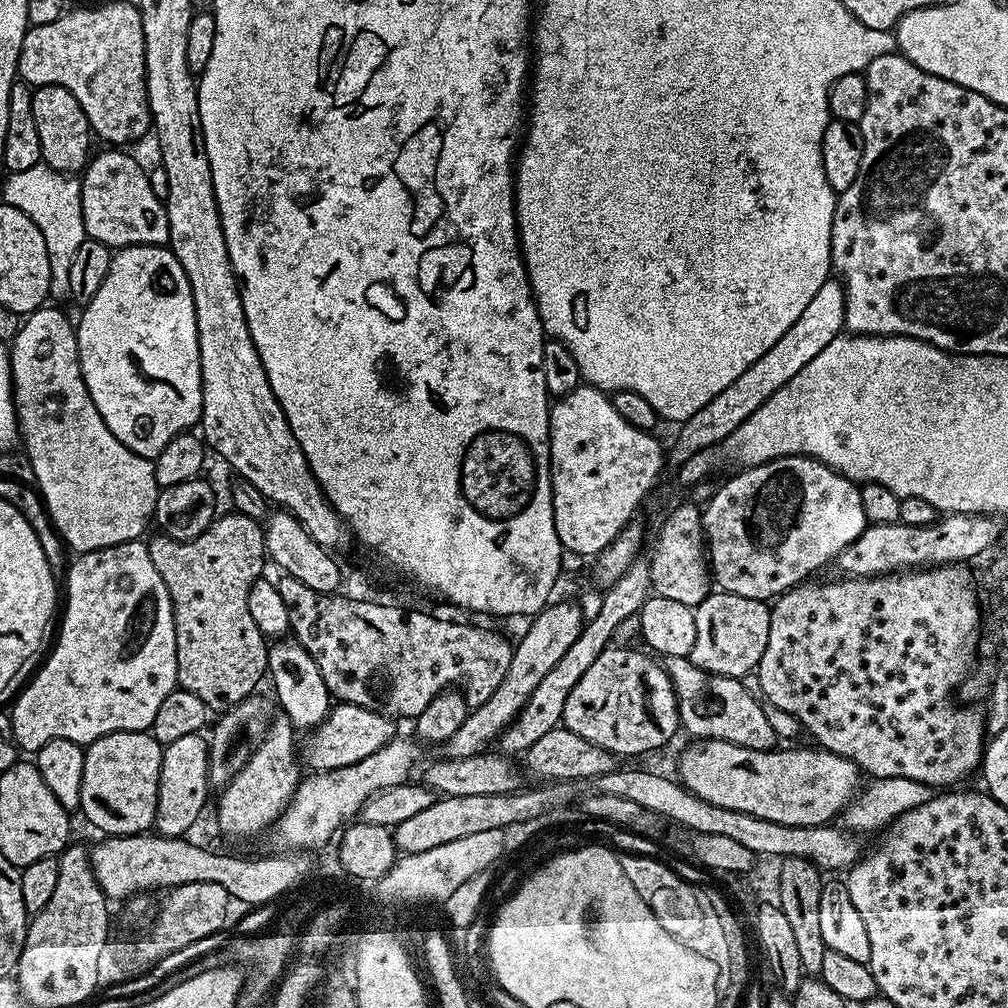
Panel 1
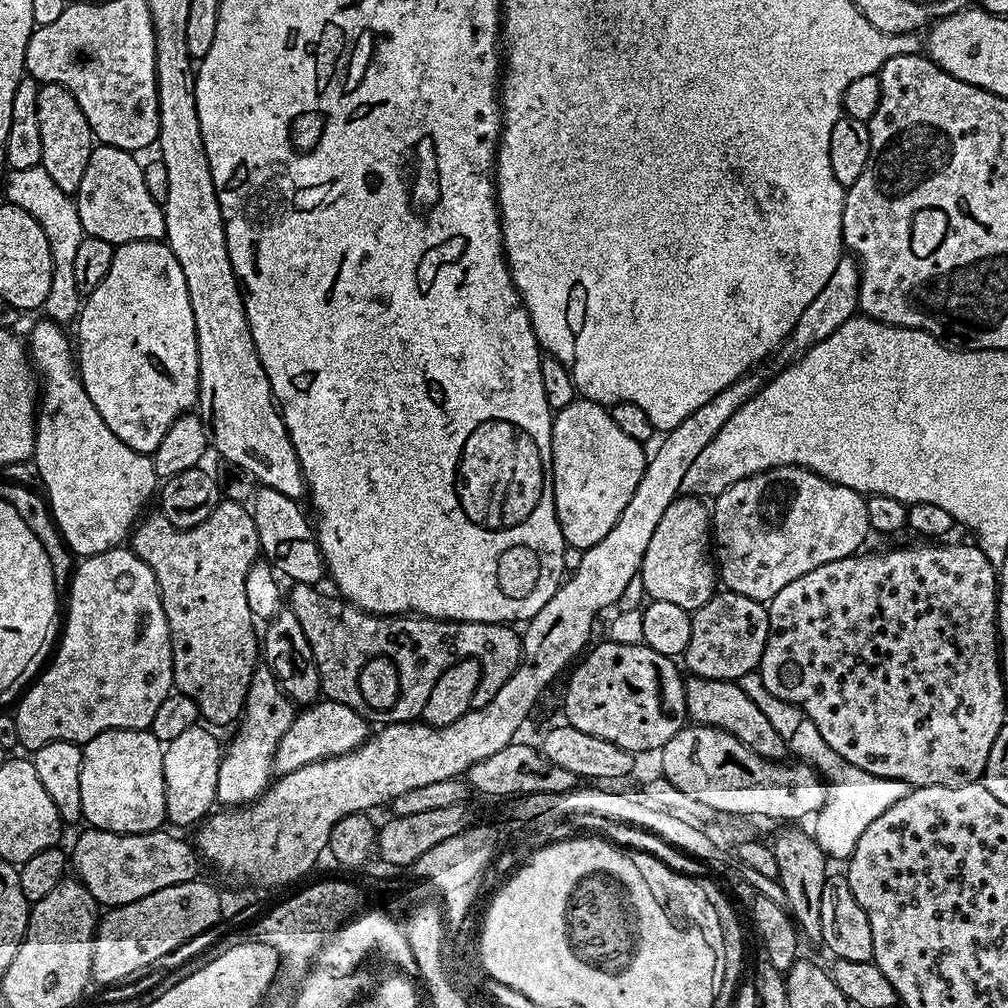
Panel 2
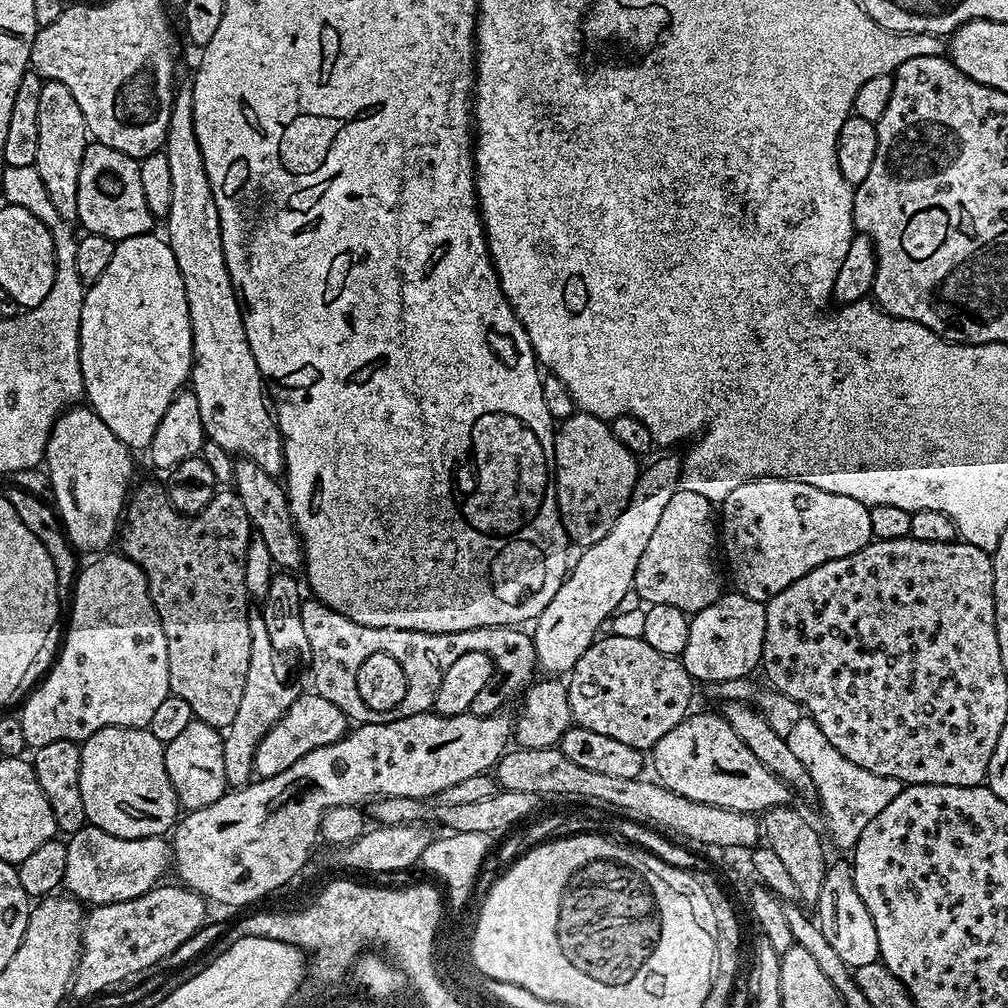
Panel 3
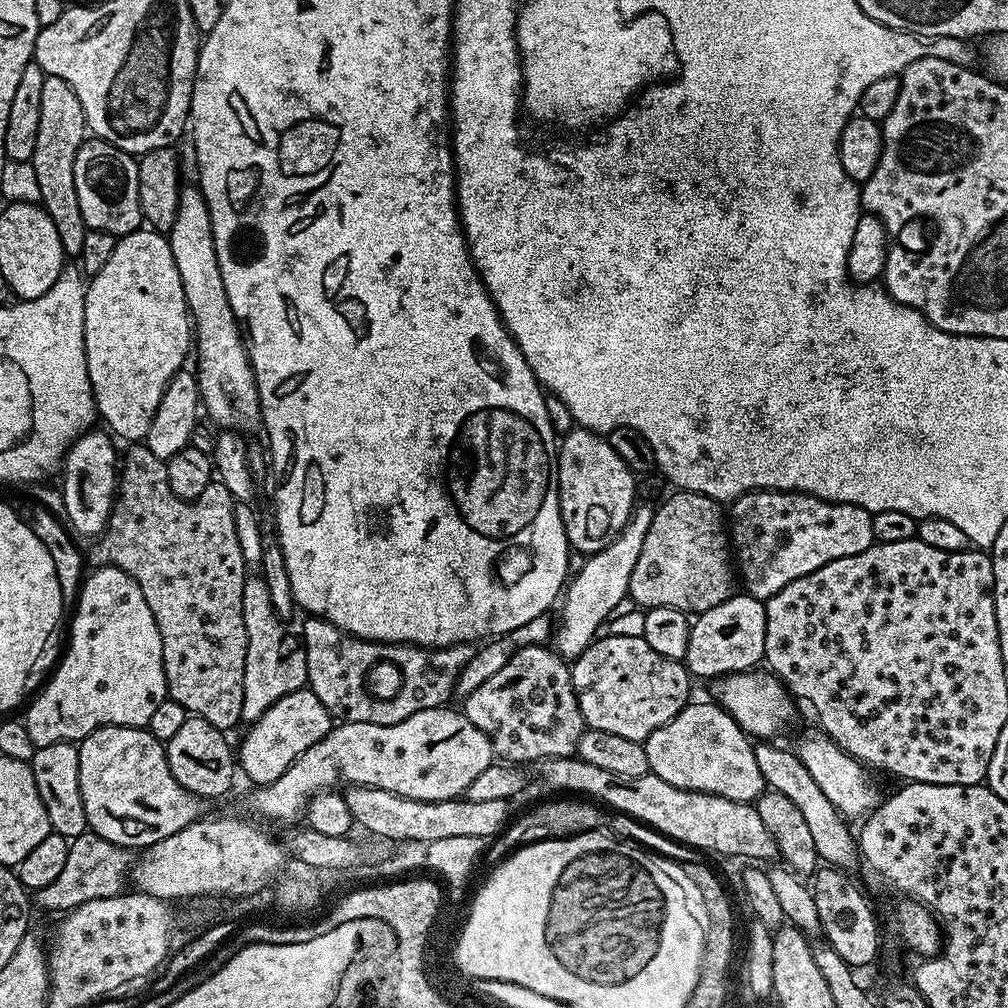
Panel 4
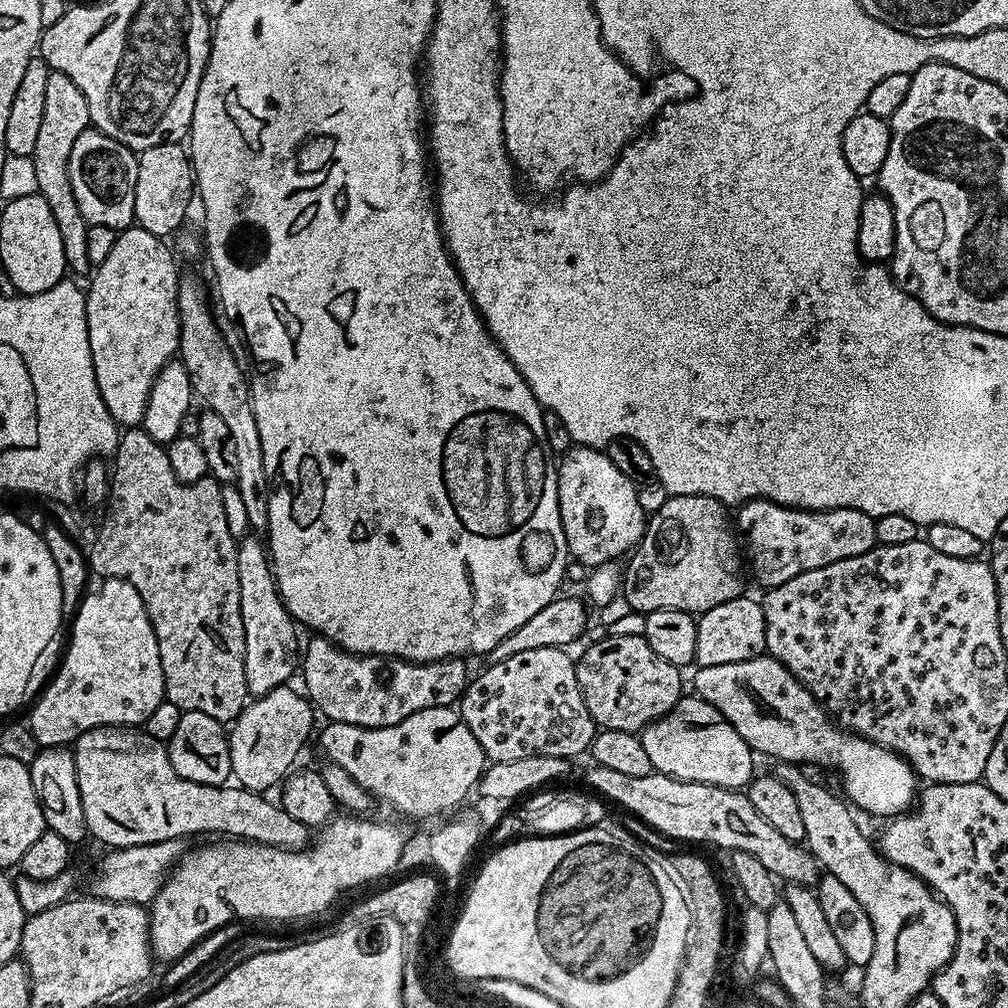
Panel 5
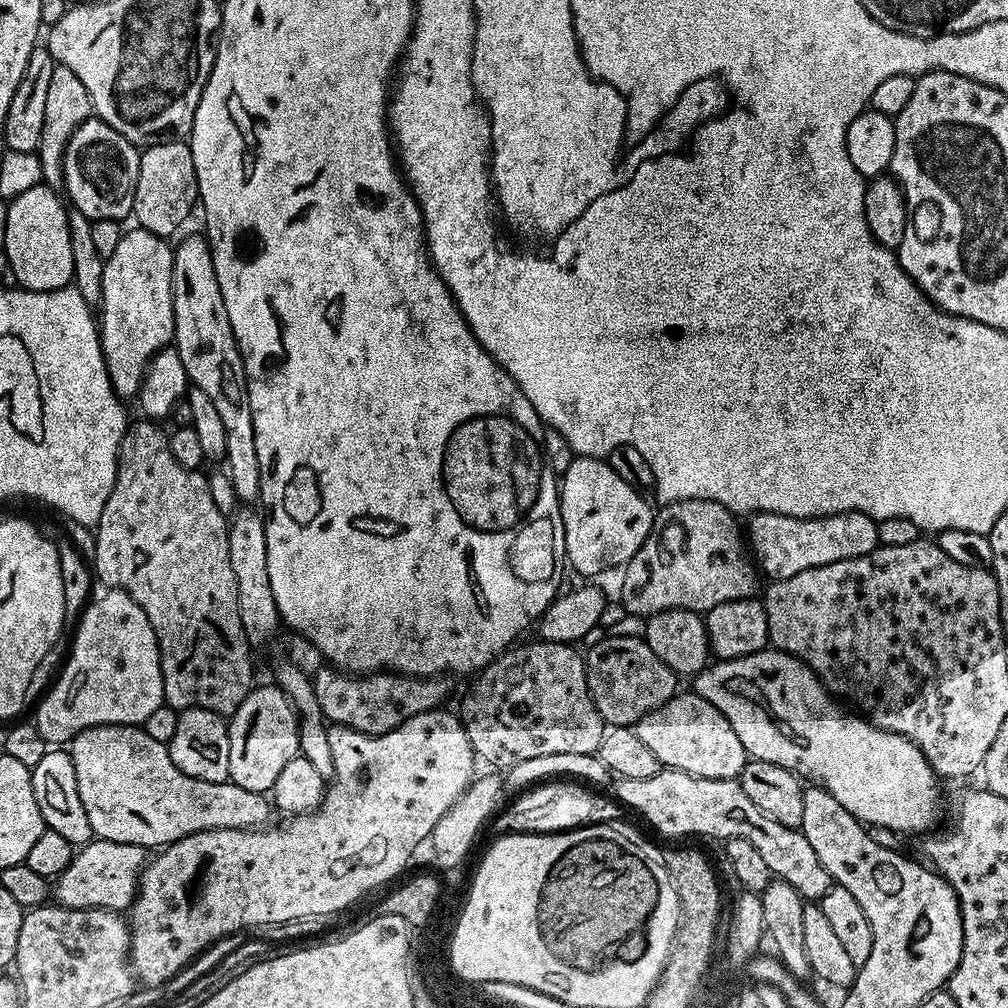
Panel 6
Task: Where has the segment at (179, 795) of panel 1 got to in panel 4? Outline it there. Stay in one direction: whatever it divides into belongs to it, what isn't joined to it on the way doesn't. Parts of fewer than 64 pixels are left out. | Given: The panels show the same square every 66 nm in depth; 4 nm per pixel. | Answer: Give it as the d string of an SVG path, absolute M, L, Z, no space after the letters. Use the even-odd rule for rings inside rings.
M189 715L183 722L178 734L174 734L174 738L170 738L166 742L166 751L168 754L168 765L170 766L170 774L174 774L174 778L184 787L187 792L191 792L193 796L207 798L207 796L224 796L232 788L232 775L237 775L238 760L234 755L234 748L228 745L228 740L221 729L210 726L210 722L206 722L200 716Z

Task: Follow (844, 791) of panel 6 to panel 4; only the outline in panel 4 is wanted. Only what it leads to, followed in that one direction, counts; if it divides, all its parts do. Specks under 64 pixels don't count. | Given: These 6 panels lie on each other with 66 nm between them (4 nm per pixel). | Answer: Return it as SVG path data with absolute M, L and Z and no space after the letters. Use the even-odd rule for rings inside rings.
M760 671L732 672L729 676L715 677L711 681L711 699L726 709L749 737L776 738L779 732L787 730L788 723L795 718L797 705L794 703L792 693L784 687L782 681L773 676L771 671Z

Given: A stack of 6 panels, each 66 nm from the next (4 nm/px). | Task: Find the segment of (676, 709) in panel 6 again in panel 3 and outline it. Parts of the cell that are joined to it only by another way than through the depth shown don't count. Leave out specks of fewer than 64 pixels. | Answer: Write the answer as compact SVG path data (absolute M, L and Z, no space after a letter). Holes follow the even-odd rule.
M700 712L685 716L682 722L678 722L678 726L674 726L674 730L670 730L670 734L662 734L662 738L658 738L658 742L650 749L650 768L656 771L655 779L663 784L665 788L670 789L674 794L678 794L682 798L690 798L694 802L702 802L703 804L713 804L714 806L722 806L726 810L738 810L739 812L751 812L753 814L763 814L768 809L787 805L789 803L788 795L790 789L788 785L783 784L774 774L770 774L770 770L766 770L766 766L762 766L762 762L758 762L758 758L754 758L754 754L750 750L750 746L746 746L746 742L742 742L742 738L738 738L738 734L734 734L734 730L726 721L723 715L712 712Z

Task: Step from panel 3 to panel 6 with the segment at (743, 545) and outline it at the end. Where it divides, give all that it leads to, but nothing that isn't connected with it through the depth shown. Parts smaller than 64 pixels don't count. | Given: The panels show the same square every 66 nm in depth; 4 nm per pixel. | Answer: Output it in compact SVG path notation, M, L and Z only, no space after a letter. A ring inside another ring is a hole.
M757 512L746 528L746 540L756 551L755 563L772 580L785 580L807 568L867 556L878 546L878 524L861 512L843 512L840 516L821 516L814 520L795 520L769 512Z

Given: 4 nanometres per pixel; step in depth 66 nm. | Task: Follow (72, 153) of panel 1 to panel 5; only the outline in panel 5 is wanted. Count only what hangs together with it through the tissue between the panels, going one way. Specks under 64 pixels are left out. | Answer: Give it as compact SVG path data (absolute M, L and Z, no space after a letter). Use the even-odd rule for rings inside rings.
M49 71L46 78L46 98L43 104L42 123L31 156L38 178L38 195L50 202L54 210L54 222L62 233L62 250L66 250L67 271L87 273L93 267L86 250L86 230L89 222L78 210L78 198L74 198L74 186L70 186L70 154L74 141L90 127L90 106L86 106L86 94L74 86L70 78L61 72Z

